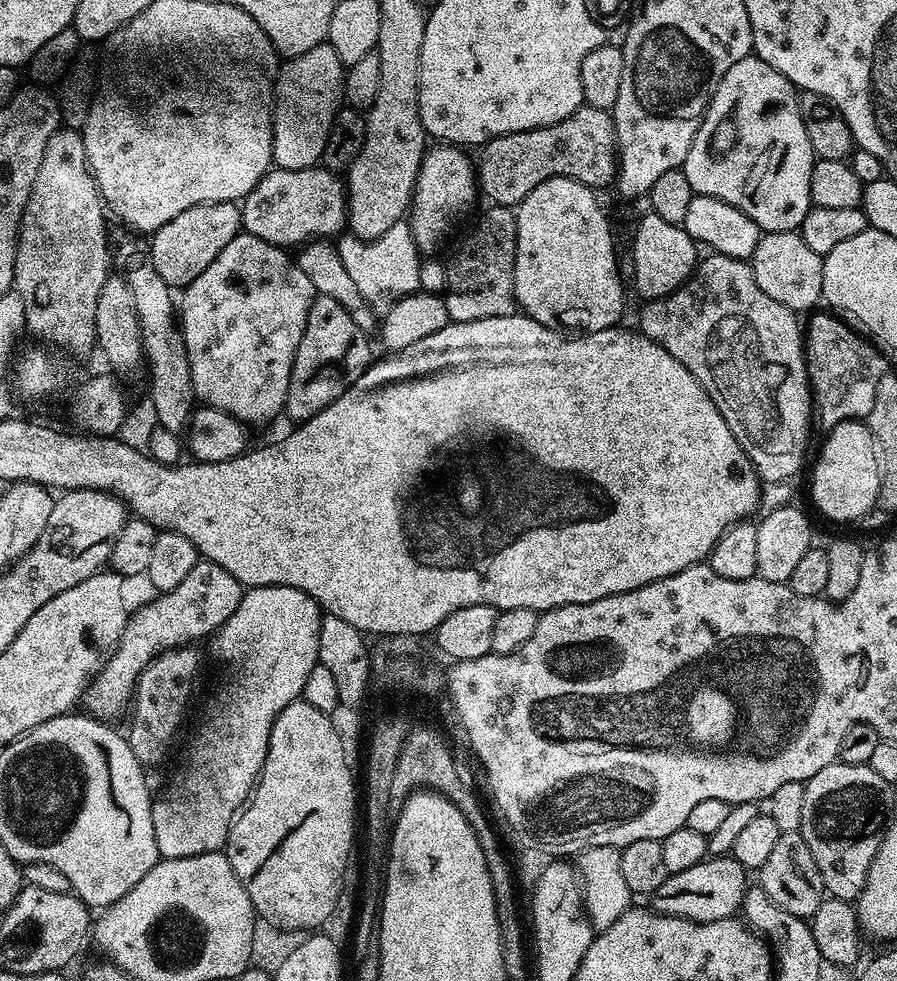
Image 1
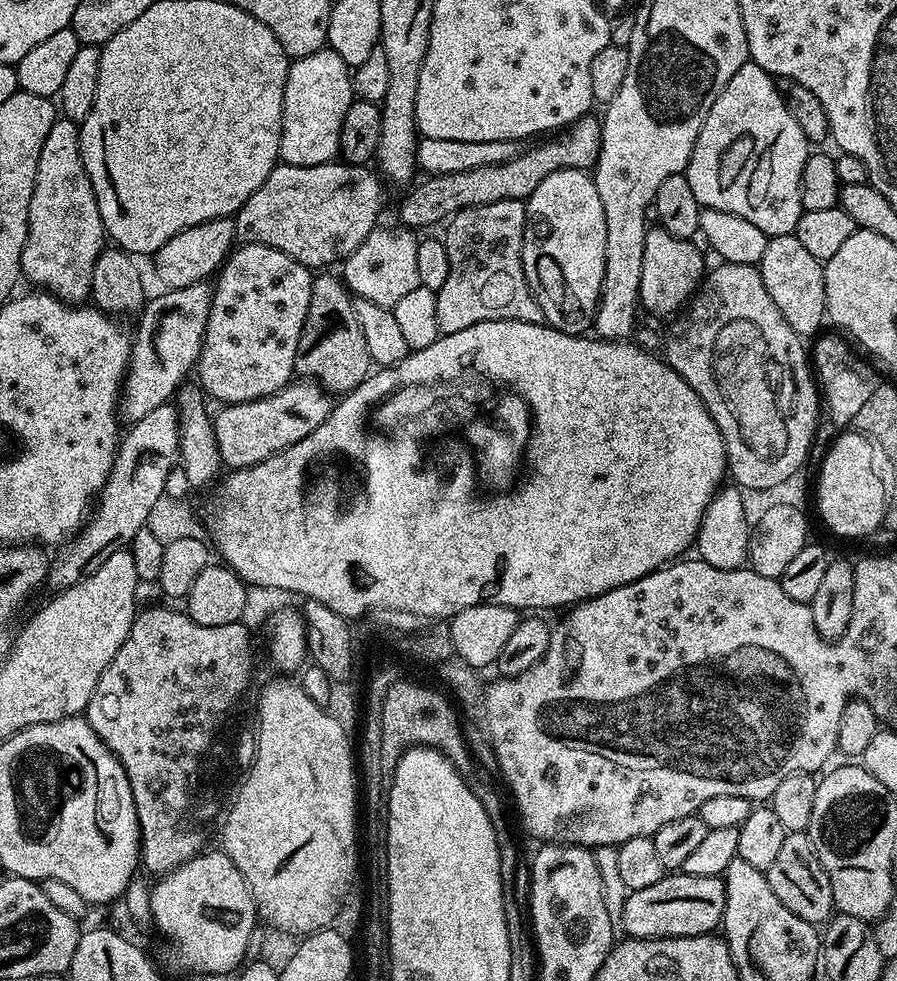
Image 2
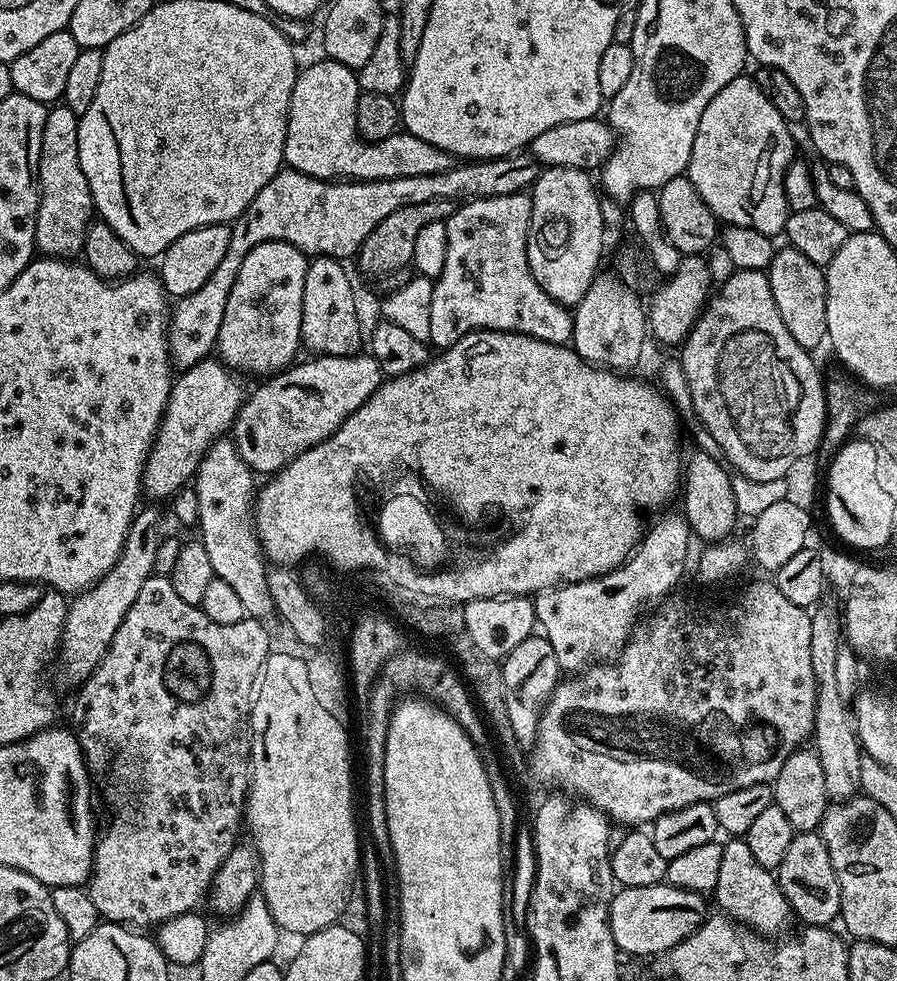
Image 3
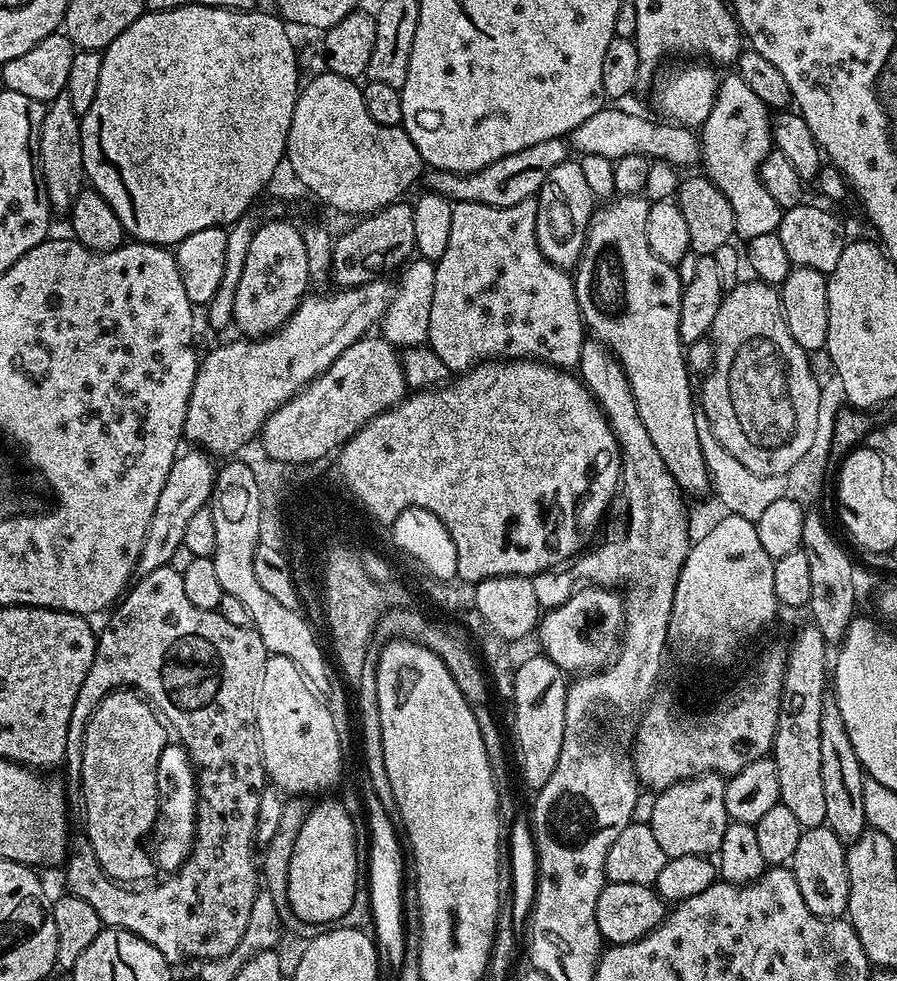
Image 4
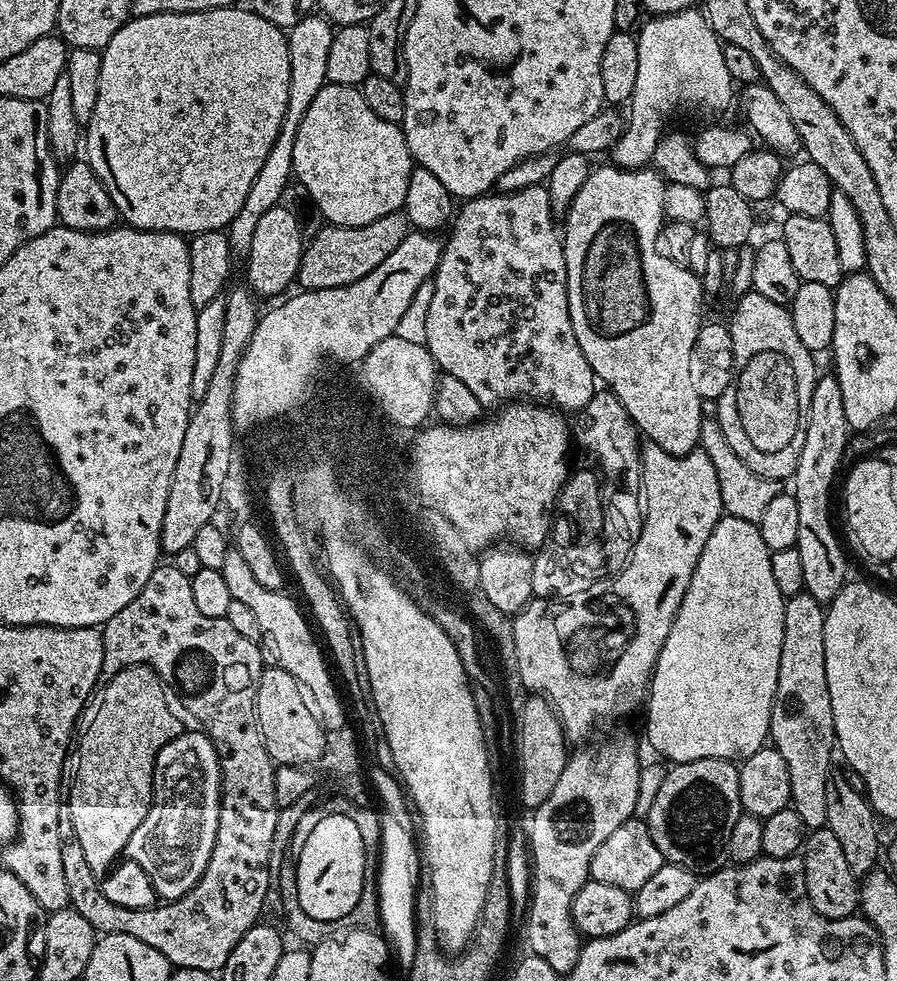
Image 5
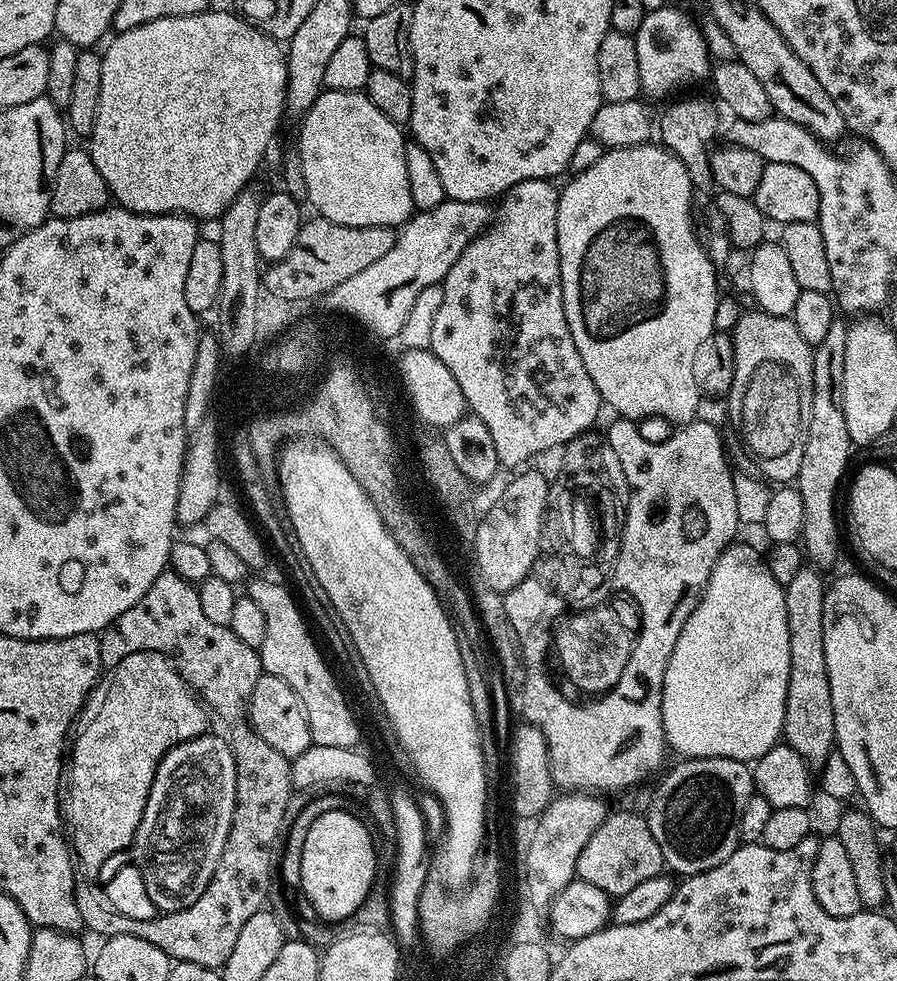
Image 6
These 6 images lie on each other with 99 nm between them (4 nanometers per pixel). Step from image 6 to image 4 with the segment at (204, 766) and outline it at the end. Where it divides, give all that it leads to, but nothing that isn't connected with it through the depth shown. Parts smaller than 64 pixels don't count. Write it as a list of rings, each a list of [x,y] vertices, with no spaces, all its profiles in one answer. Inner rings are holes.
[[[169,744],[164,748],[159,756],[156,781],[159,788],[160,812],[156,815],[156,826],[150,833],[150,855],[161,873],[171,874],[187,862],[196,838],[198,778],[183,745]]]

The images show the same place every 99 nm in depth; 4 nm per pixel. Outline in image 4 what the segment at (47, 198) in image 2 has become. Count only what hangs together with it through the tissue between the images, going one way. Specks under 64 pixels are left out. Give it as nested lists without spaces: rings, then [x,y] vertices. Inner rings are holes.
[[[68,95],[54,98],[45,107],[40,131],[40,173],[44,175],[44,189],[48,195],[48,207],[61,214],[72,207],[74,198],[78,198],[81,188],[85,187],[86,177],[82,162],[82,138],[80,122],[82,117],[74,110]]]

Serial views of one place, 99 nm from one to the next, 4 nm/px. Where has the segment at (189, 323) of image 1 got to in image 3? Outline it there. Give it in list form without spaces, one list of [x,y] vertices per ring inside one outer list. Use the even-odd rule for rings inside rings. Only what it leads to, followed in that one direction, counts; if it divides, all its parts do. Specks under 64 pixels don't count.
[[[284,240],[262,242],[262,246],[254,246],[254,250],[242,258],[238,278],[234,278],[234,290],[230,290],[230,299],[226,302],[226,314],[222,314],[222,330],[218,330],[216,339],[219,359],[233,372],[253,372],[260,376],[256,378],[267,378],[283,372],[297,359],[296,351],[302,348],[302,286],[306,286],[308,262],[309,257]]]

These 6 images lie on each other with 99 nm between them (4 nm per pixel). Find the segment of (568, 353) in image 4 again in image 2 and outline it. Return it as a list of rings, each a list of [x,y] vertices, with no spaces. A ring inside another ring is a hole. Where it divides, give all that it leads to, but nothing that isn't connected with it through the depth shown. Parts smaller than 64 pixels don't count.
[[[503,200],[490,202],[486,206],[464,208],[447,221],[448,229],[442,233],[446,246],[446,254],[450,258],[450,274],[446,274],[446,282],[437,290],[438,326],[441,333],[466,330],[466,326],[474,326],[487,320],[517,320],[531,324],[544,324],[542,306],[534,298],[524,273],[522,262],[522,246],[524,245],[524,227],[528,210],[525,201]]]

